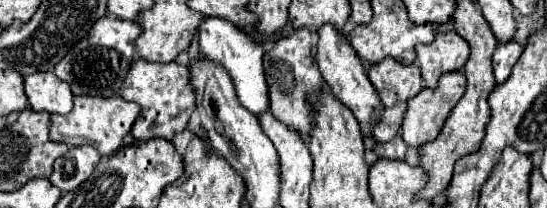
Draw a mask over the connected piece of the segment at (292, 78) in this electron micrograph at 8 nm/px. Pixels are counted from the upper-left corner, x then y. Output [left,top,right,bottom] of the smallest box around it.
[264,31,324,135]

